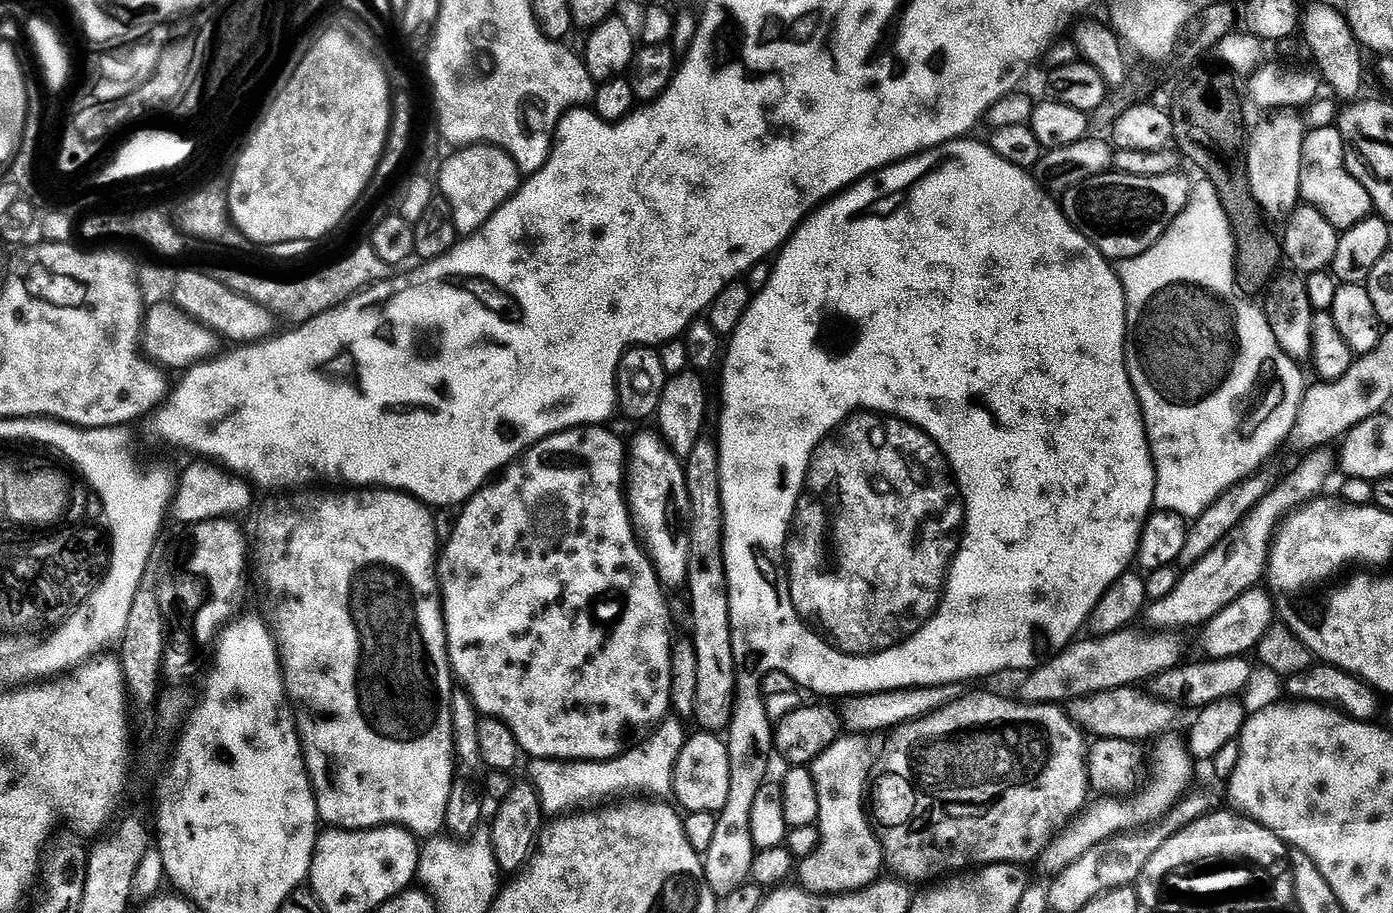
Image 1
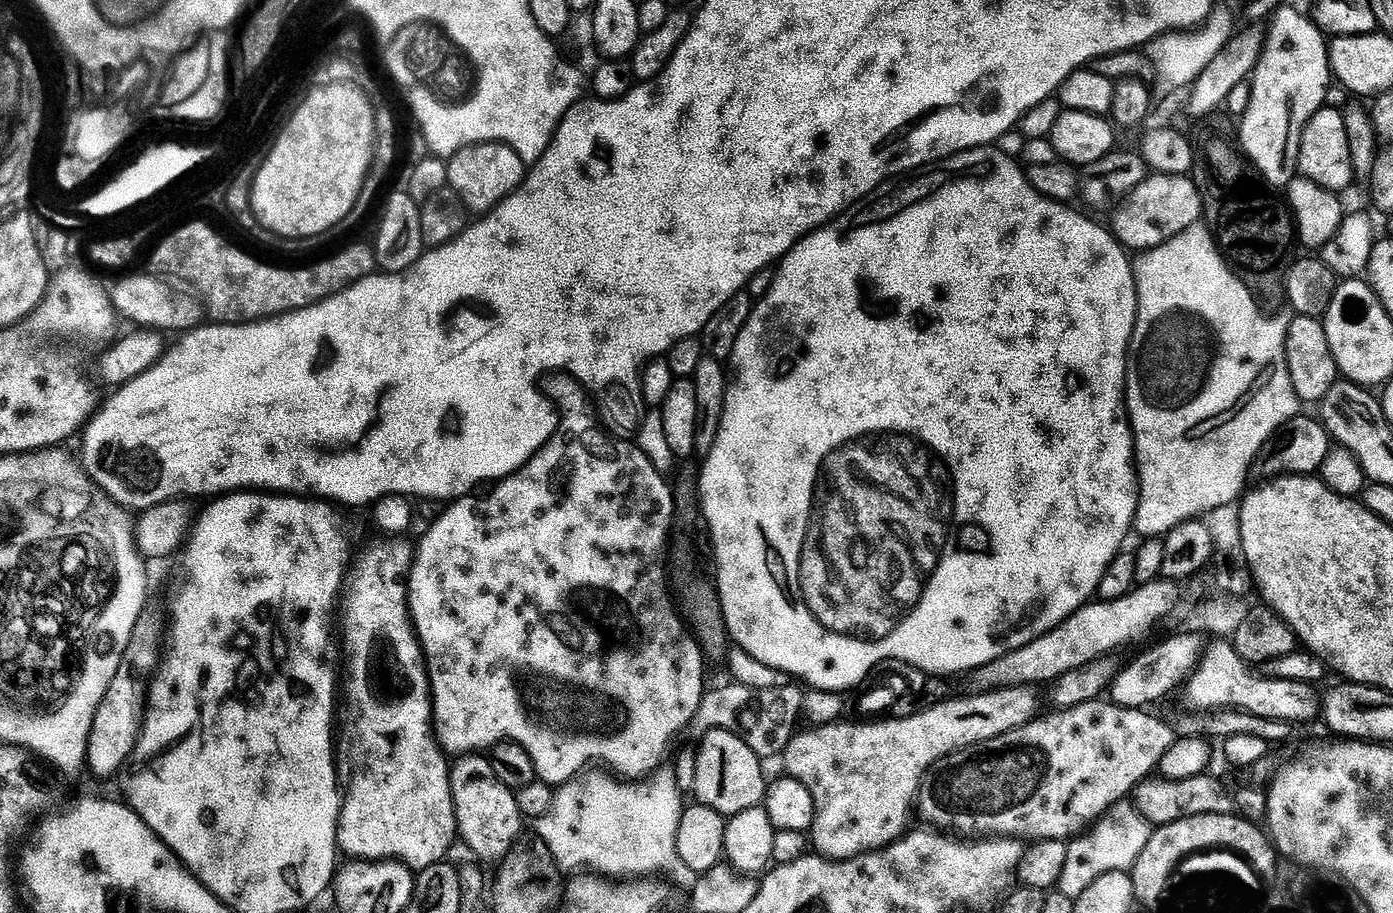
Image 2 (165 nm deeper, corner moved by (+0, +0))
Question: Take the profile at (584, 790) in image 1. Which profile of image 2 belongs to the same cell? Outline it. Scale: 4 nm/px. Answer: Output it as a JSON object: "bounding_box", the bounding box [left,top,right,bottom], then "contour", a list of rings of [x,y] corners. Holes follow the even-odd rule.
{"bounding_box":[535,766,686,878],"contour":[[[660,766],[647,778],[640,778],[635,782],[592,771],[573,776],[571,780],[559,785],[553,791],[552,805],[549,806],[548,813],[535,821],[536,832],[540,835],[537,837],[548,848],[548,856],[555,863],[557,860],[564,868],[580,870],[585,864],[588,867],[585,869],[595,870],[610,878],[630,878],[635,874],[648,874],[640,872],[660,868],[674,860],[678,822],[686,807],[685,797],[676,781],[675,767]]]}

